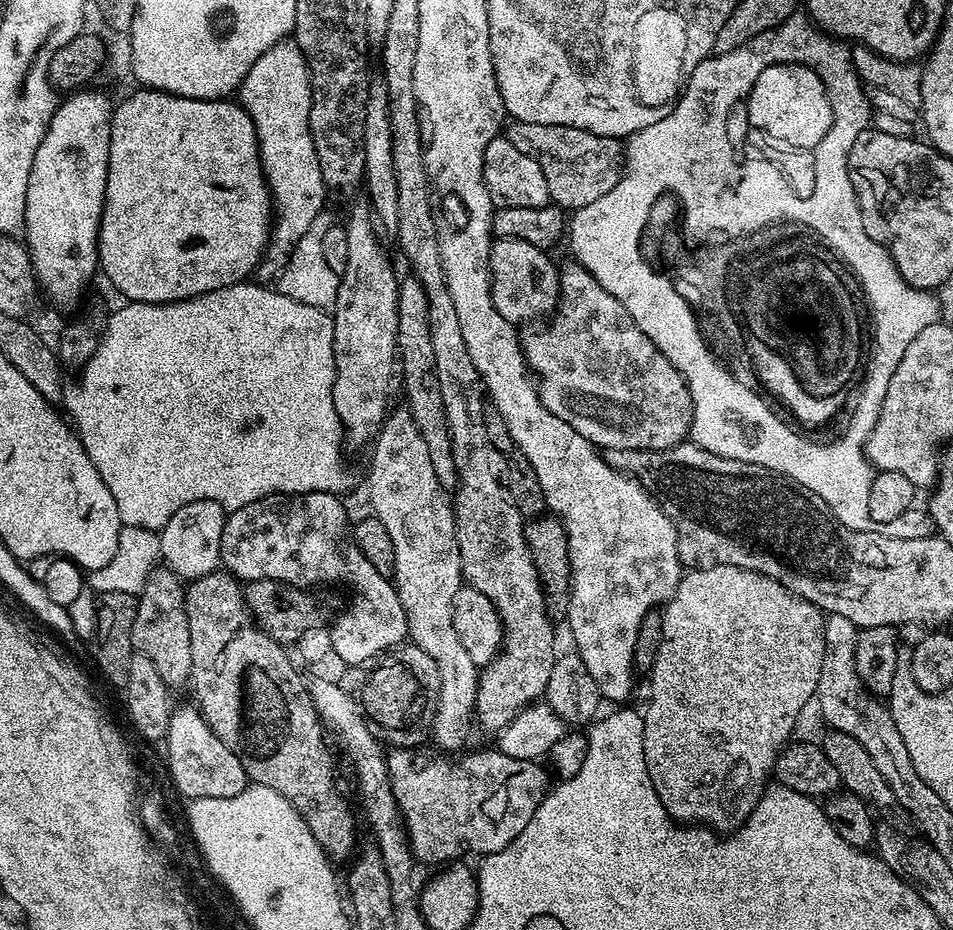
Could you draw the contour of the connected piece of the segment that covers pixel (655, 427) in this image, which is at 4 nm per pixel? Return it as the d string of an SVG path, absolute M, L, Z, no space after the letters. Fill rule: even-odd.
M569 262L560 268L560 300L545 328L522 340L524 357L540 389L540 400L557 418L562 418L582 438L597 448L661 452L676 448L689 439L692 431L692 395L677 368L662 355L658 346L642 334L630 318L624 300L610 294L582 265Z

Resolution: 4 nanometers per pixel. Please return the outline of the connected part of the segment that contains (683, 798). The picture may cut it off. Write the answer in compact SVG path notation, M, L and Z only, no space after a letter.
M710 566L685 571L680 585L672 599L662 608L664 625L662 626L662 646L658 646L658 658L654 662L652 679L652 697L648 700L648 709L643 709L644 718L644 757L650 782L668 811L669 816L685 825L707 826L720 834L737 831L750 818L769 787L770 777L776 767L776 760L786 745L793 739L796 719L807 704L813 703L818 678L822 674L822 662L826 650L824 637L825 613L818 606L806 602L801 596L795 596L786 586L774 582L757 572L742 570L738 566Z

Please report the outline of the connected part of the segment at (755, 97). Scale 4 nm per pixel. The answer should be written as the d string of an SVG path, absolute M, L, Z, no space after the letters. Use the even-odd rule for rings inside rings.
M782 63L762 70L748 92L745 104L747 118L753 125L760 122L763 132L777 136L785 147L792 150L813 151L822 142L833 121L825 84L816 71L804 64Z

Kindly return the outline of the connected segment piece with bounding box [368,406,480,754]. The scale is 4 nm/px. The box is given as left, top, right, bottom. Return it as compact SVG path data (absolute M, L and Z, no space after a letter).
M393 407L384 418L380 434L371 445L372 465L368 468L368 500L372 503L371 515L386 526L386 534L394 542L394 583L396 593L402 602L402 610L406 610L406 622L411 643L417 644L434 663L438 665L440 679L440 697L436 710L431 717L431 739L436 739L437 749L448 754L456 754L465 747L468 740L468 727L473 727L476 711L476 691L480 678L475 662L466 654L466 646L462 646L458 638L458 630L454 630L454 598L462 586L460 571L460 547L456 537L456 513L446 493L445 485L441 484L438 474L434 474L434 462L430 462L430 450L426 450L426 442L408 413L407 407Z

